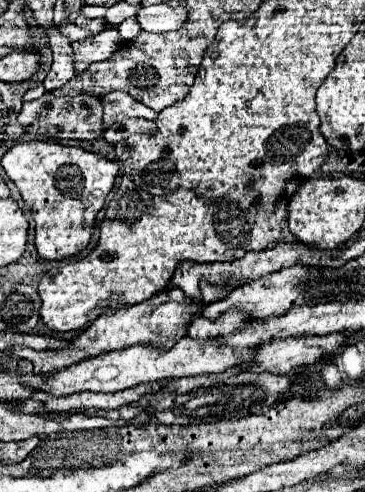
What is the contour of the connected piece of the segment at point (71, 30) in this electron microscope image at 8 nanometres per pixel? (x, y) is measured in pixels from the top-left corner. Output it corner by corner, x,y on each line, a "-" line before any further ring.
75,22
63,24
63,26
59,26
59,30
61,30
63,34
67,34
73,42
75,42
75,40
83,40
83,38
87,38
87,36
89,36
89,32
87,32
87,30
83,30
83,28
79,28

